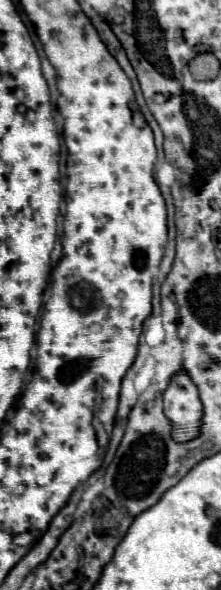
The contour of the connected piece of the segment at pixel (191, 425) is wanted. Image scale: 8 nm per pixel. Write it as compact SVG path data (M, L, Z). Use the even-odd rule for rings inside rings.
M178 370L172 376L172 382L164 392L164 414L172 420L172 436L178 442L196 438L202 418L202 404L198 398L198 388L186 370Z

